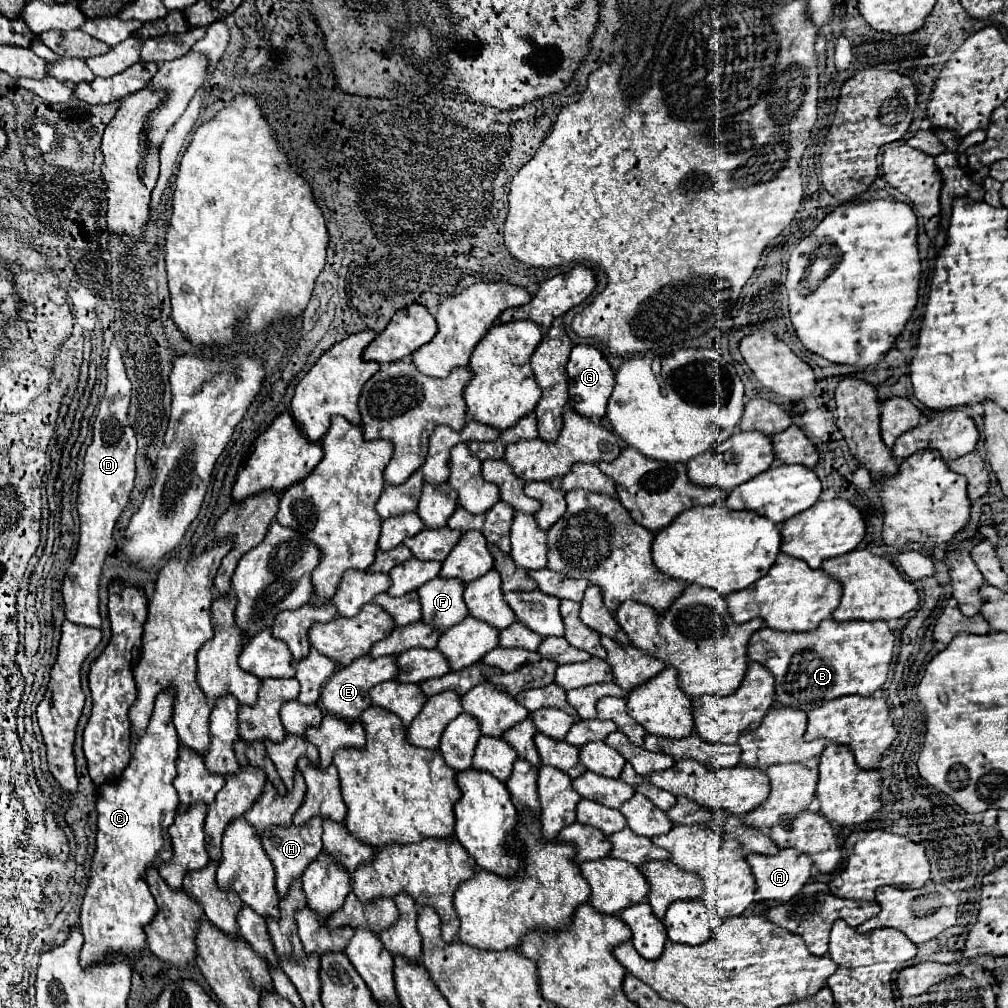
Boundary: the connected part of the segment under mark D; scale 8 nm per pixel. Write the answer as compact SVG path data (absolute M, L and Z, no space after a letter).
M115 345L109 347L107 355L107 389L99 403L99 413L93 423L93 441L85 453L85 469L79 481L77 513L81 521L79 547L71 567L63 579L63 601L65 617L71 623L101 629L99 615L99 577L107 557L107 549L113 543L113 529L127 507L133 481L135 481L135 451L137 439L127 421L127 407L131 397L131 381L127 379L121 353Z

